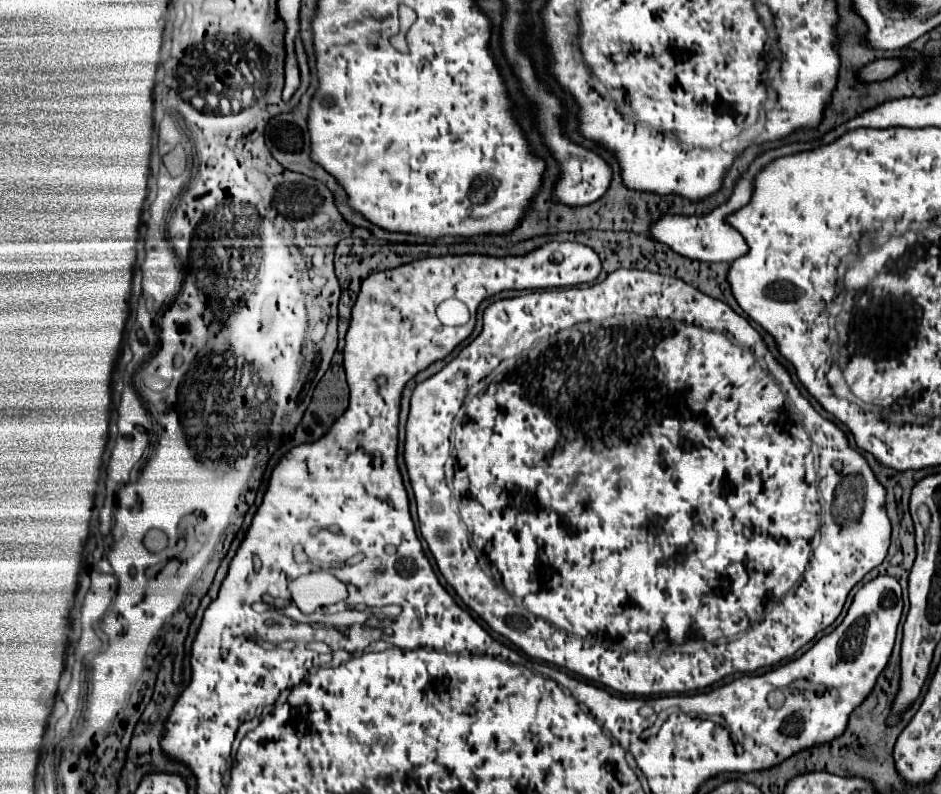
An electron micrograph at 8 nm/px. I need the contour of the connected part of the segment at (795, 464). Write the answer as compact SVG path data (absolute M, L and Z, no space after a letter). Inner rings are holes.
M617 269L605 281L589 285L589 287L571 287L571 289L565 289L565 291L527 293L527 295L519 295L519 297L513 297L513 299L495 301L491 307L487 307L487 311L483 315L483 331L481 331L481 335L473 343L469 343L465 349L461 349L461 353L451 363L447 363L439 373L435 373L433 377L429 377L427 381L423 381L423 383L419 383L415 387L413 397L411 397L411 411L409 411L409 419L407 419L405 465L407 465L409 477L411 477L411 485L413 485L413 491L415 491L417 513L419 513L419 523L421 523L421 535L427 541L427 545L429 545L435 561L437 561L437 567L439 567L441 575L457 591L457 595L463 599L463 603L467 607L471 607L479 617L483 617L493 631L501 633L511 643L521 647L529 657L535 657L535 659L541 659L541 661L547 661L547 663L555 663L559 667L565 667L565 669L589 679L589 681L603 683L605 687L609 687L613 691L619 691L619 693L625 693L625 695L661 695L661 693L697 691L697 689L705 689L705 687L717 683L719 679L723 679L723 677L727 677L731 673L751 673L751 671L755 671L759 667L777 665L779 661L783 661L787 657L793 657L819 631L827 629L839 617L849 591L871 569L875 569L875 567L879 567L883 563L883 559L887 555L887 549L889 549L891 523L889 523L887 513L885 513L885 489L875 479L875 475L869 469L869 465L863 459L863 455L859 451L851 449L845 433L835 423L831 423L829 419L821 417L811 407L811 403L797 391L797 387L791 383L789 373L767 351L761 335L749 325L747 319L737 315L723 301L711 299L709 295L705 295L699 289L683 283L681 279L665 277L665 275L651 273L651 271ZM477 383L481 383L481 389L473 397L467 399L469 389L473 385L477 385ZM793 403L795 403L797 411L803 415L805 425L801 421L801 415L797 415ZM451 435L453 435L455 457L451 457ZM849 475L859 475L861 477L861 489L863 491L845 491L845 499L837 499L835 491ZM819 495L823 499L823 513L827 511L825 513L825 523L819 521L819 517L821 517ZM793 587L795 587L795 595L785 595Z

